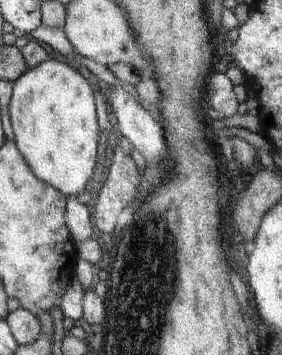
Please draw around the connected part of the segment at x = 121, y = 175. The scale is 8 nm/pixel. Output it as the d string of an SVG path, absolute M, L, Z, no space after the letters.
M116 146L107 179L91 212L96 232L99 229L111 235L115 231L117 216L137 197L139 173L134 159Z

